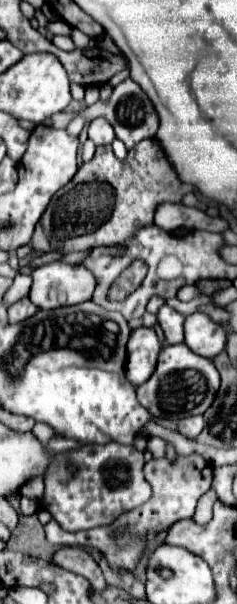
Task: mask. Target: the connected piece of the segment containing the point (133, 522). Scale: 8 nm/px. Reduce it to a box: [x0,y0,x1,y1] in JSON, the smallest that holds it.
[44,454,212,570]

